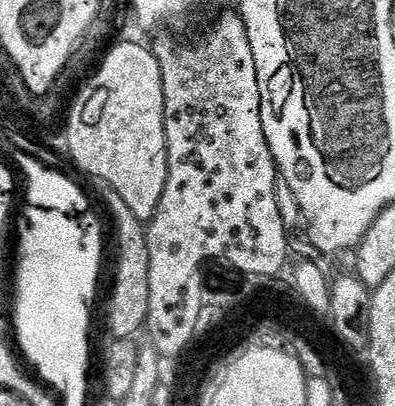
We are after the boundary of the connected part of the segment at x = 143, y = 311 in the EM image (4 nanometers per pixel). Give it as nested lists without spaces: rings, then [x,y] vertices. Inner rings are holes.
[[[91,178],[90,183],[104,192],[104,199],[116,221],[118,227],[118,265],[116,267],[116,281],[112,289],[112,305],[110,307],[110,327],[119,340],[127,340],[147,324],[149,315],[149,249],[142,249],[143,241],[140,236],[145,234],[143,222],[130,211],[130,207],[123,202],[116,191],[108,188],[104,179]]]

